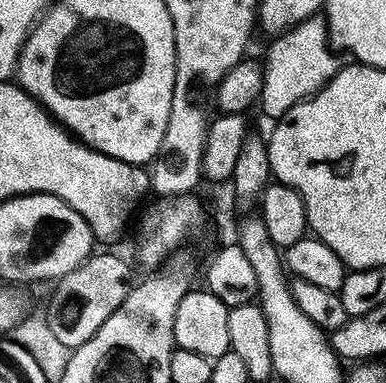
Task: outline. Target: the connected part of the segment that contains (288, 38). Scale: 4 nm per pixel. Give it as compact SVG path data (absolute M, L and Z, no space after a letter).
M319 17L301 21L301 25L272 38L270 42L271 48L265 58L261 107L272 117L278 117L295 103L316 95L339 72L341 60L334 55L336 52L327 34L326 22Z

